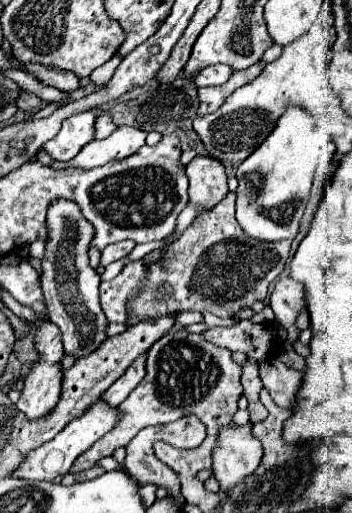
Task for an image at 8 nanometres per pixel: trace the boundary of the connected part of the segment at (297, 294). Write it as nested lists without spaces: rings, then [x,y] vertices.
[[[284,277],[274,285],[274,291],[270,295],[270,307],[276,315],[276,321],[288,333],[290,343],[294,343],[300,335],[300,329],[296,327],[296,317],[304,305],[306,305],[306,299],[304,299],[302,283],[290,277]]]

